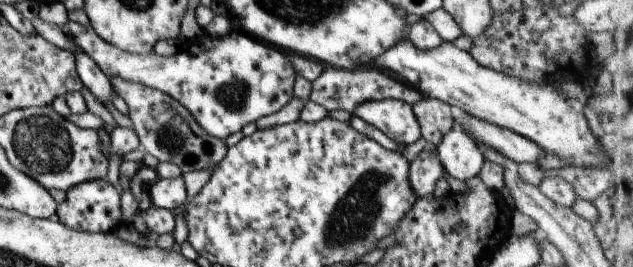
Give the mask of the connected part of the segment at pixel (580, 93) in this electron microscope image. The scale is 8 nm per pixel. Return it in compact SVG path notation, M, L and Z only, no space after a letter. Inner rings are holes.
M402 39L392 49L384 51L380 57L376 57L375 61L379 69L386 71L414 89L418 89L424 97L442 100L452 107L460 108L462 111L469 113L472 117L483 119L488 123L493 123L518 135L523 135L546 153L552 153L552 155L561 158L562 161L566 161L569 166L580 169L611 167L612 157L604 155L604 149L602 149L602 143L600 143L601 137L596 137L596 133L592 133L587 117L584 115L587 99L591 92L591 84L587 77L559 81L558 84L520 81L516 77L510 77L500 73L500 71L494 71L494 69L488 69L488 67L480 65L468 51L460 50L452 42L444 41L436 49L424 51L416 49L409 39L406 39L406 41Z

